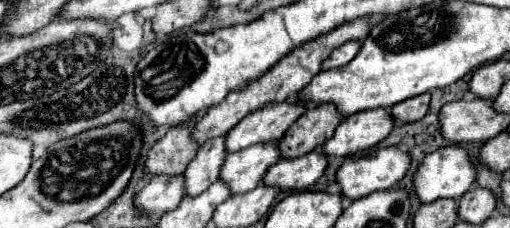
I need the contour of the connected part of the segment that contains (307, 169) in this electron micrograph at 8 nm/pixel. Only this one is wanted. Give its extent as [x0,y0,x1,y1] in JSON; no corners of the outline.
[263,151,327,191]

